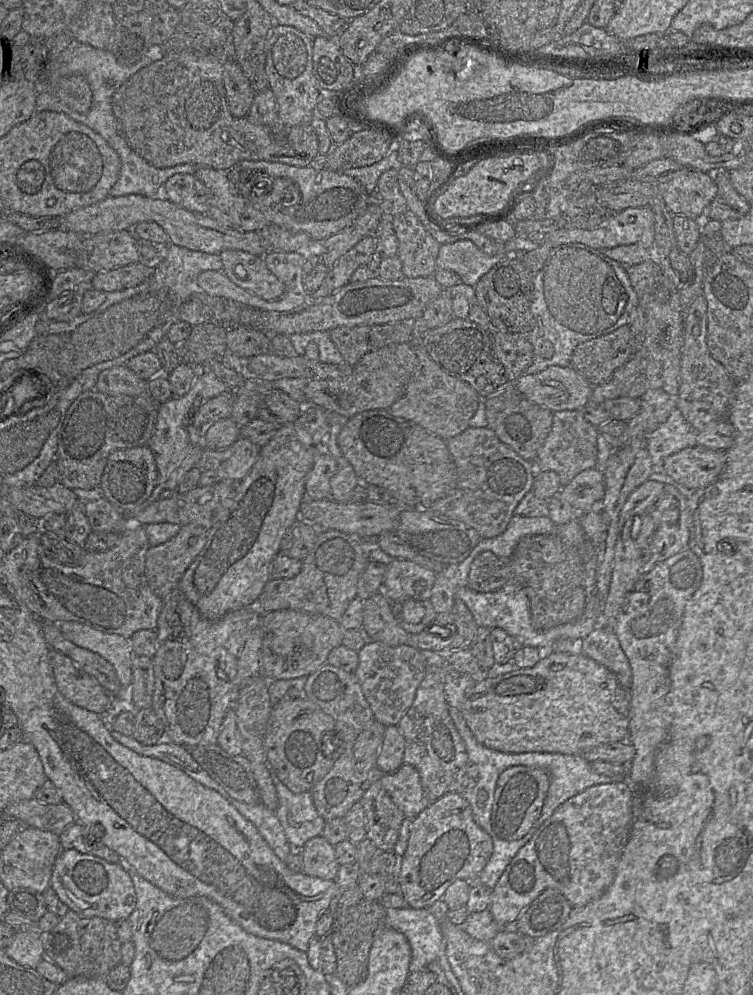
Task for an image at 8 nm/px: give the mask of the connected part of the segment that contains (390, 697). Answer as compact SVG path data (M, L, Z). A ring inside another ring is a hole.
M371 641L358 651L358 657L359 664L354 673L361 683L375 720L385 726L398 725L412 705L425 676L426 663L420 650L409 644L390 647Z

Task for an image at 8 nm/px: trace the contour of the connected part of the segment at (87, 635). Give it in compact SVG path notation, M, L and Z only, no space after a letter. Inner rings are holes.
M62 621L58 626L66 639L99 654L114 667L121 688L113 699L126 698L132 684L134 656L130 638L105 633L76 621Z

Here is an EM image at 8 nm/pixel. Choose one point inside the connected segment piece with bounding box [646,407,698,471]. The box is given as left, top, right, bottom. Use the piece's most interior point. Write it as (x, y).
(675, 434)

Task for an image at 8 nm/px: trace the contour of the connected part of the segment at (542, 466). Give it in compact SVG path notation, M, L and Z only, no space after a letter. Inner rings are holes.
M581 410L553 412L551 430L537 455L530 461L533 477L545 471L554 471L559 476L560 484L563 487L582 471L595 468L598 455L597 437L597 427L583 416Z

